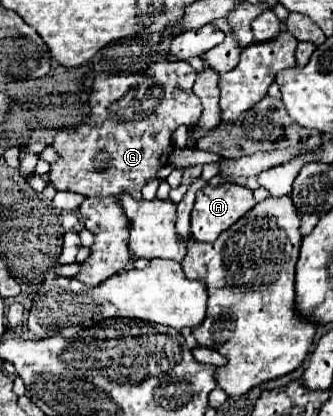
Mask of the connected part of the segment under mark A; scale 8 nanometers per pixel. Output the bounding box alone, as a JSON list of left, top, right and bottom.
[191,183,255,243]

